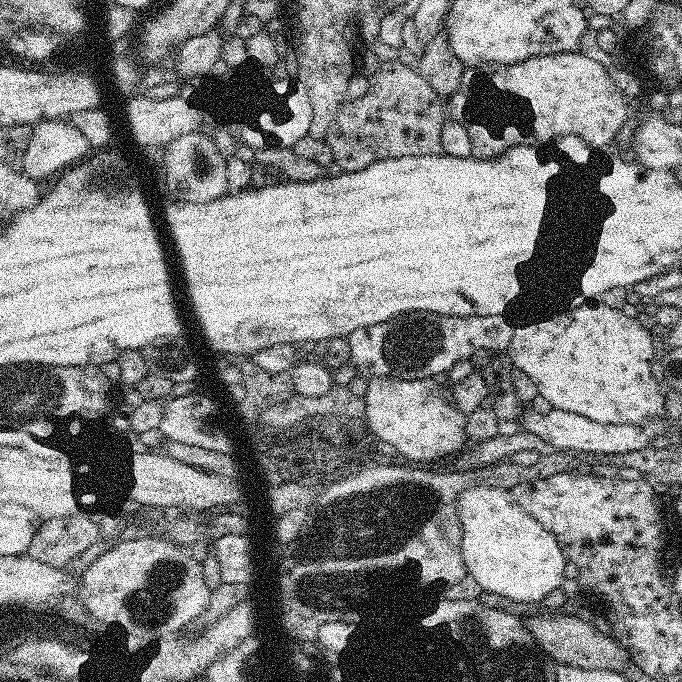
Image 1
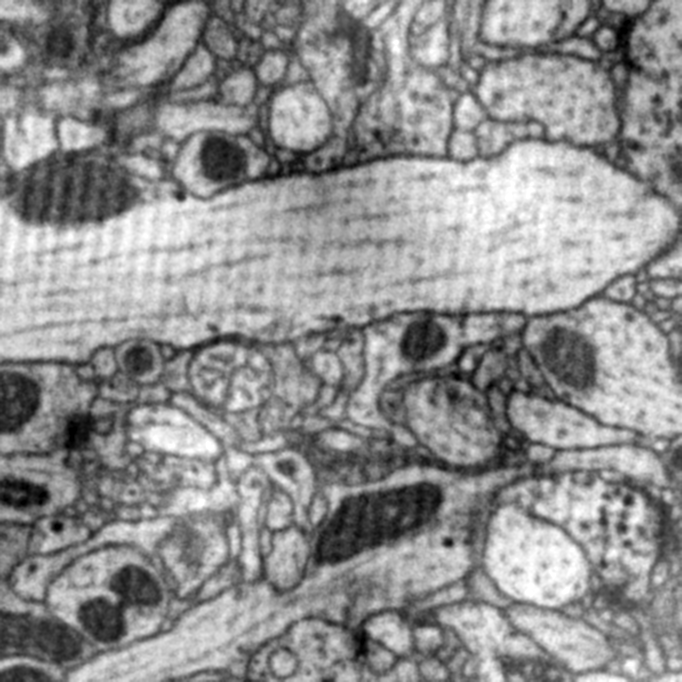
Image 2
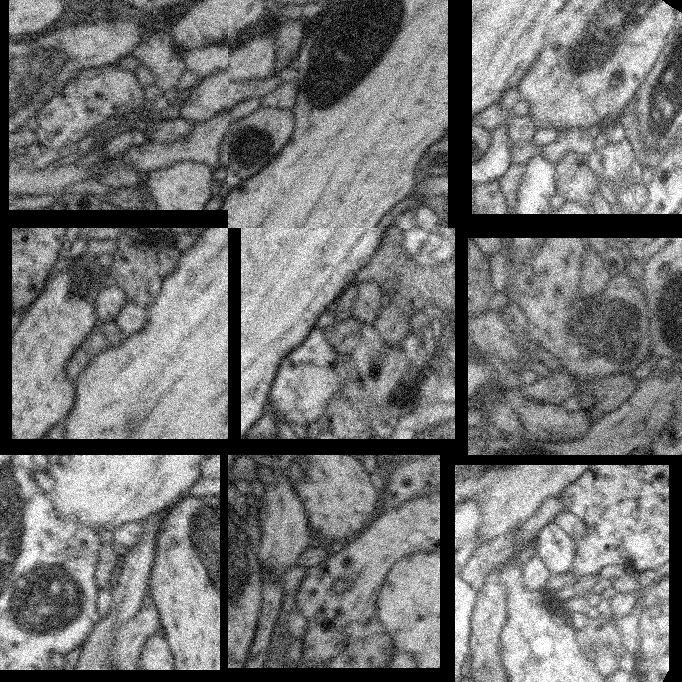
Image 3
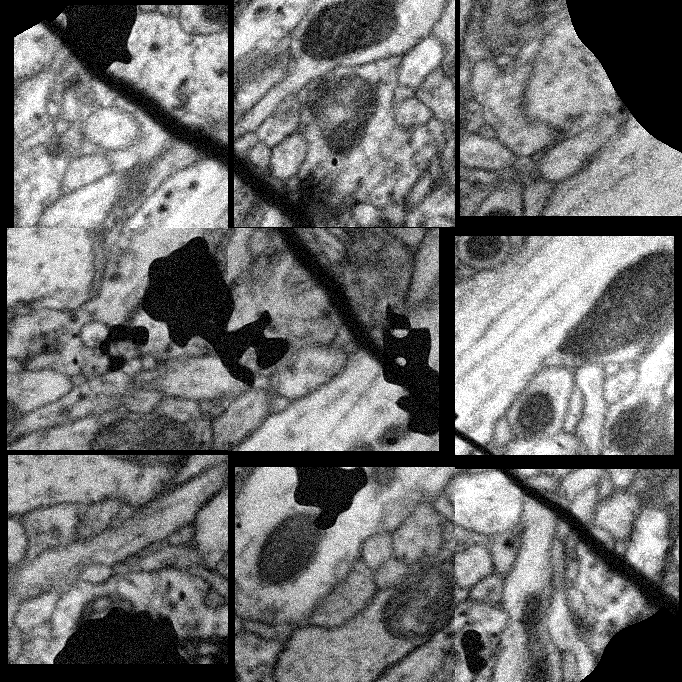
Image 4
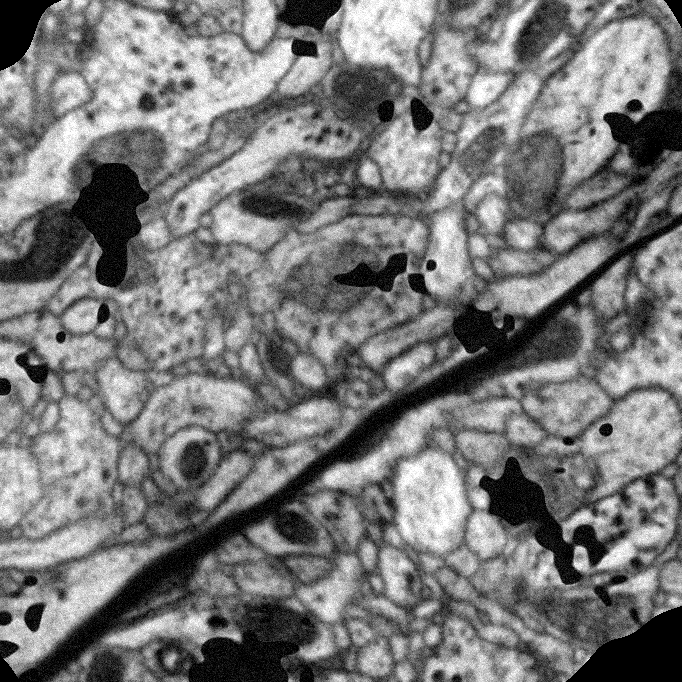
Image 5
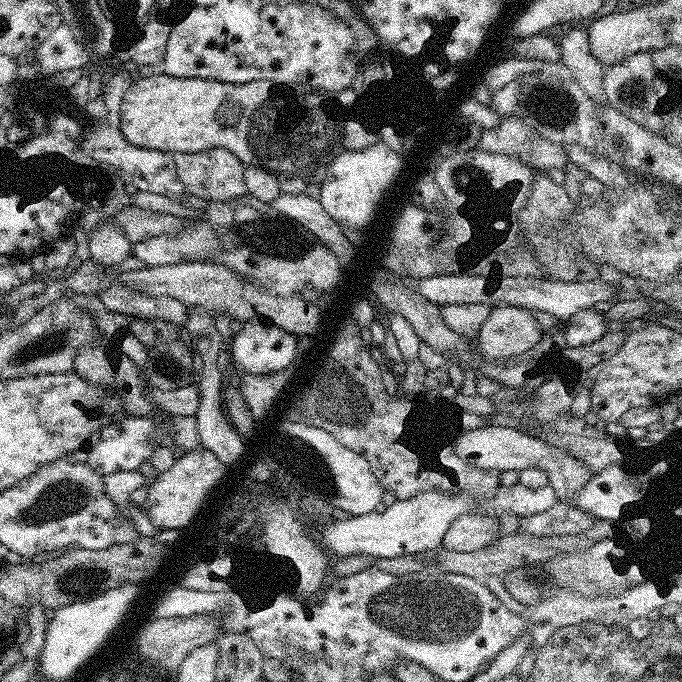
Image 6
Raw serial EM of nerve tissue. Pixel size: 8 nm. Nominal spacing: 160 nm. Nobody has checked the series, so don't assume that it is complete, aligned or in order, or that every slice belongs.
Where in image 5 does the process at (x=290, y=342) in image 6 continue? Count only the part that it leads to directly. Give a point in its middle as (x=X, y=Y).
(x=446, y=273)

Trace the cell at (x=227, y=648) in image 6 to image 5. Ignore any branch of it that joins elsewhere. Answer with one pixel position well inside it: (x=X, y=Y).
(x=225, y=7)

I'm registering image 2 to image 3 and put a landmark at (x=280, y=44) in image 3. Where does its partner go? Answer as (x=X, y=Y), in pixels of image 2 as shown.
(x=112, y=132)

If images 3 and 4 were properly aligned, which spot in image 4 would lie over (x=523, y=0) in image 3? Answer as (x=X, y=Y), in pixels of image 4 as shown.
(x=642, y=141)

